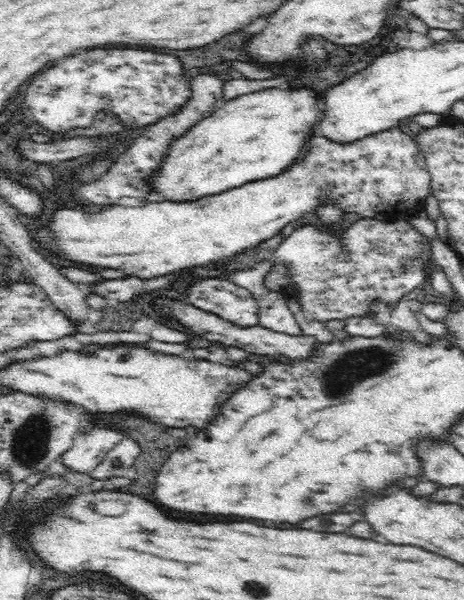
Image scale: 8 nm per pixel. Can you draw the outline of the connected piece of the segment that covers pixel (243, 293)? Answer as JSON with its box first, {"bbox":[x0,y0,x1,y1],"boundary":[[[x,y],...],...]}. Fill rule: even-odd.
{"bbox":[185,276,259,328],"boundary":[[[224,276],[203,278],[193,283],[193,285],[189,287],[188,299],[185,302],[202,311],[209,311],[240,327],[249,328],[259,326],[259,305],[255,297],[251,294],[251,291],[240,285],[231,283]]]}

